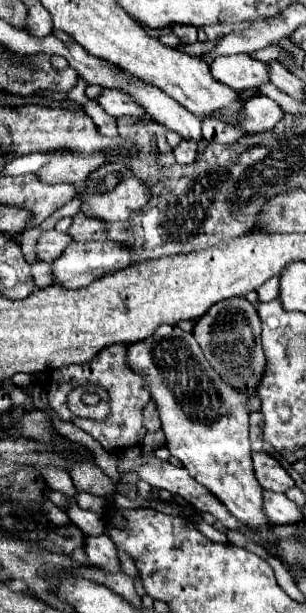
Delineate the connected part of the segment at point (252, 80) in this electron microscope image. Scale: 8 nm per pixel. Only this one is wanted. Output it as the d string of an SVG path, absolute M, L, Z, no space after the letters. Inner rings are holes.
M230 55L230 57L218 57L210 63L210 73L216 81L236 89L256 89L258 85L268 81L268 69L266 63L252 59L250 55Z

